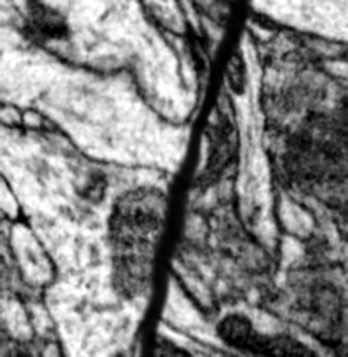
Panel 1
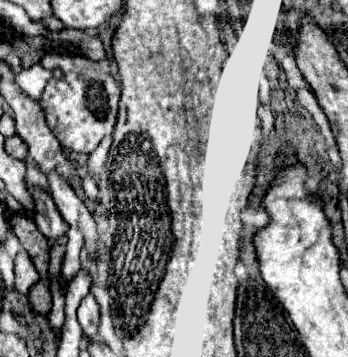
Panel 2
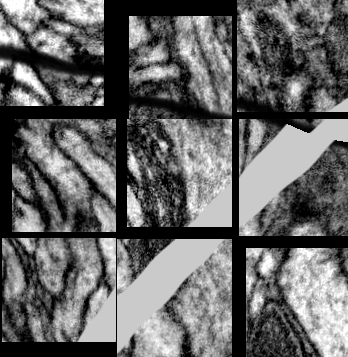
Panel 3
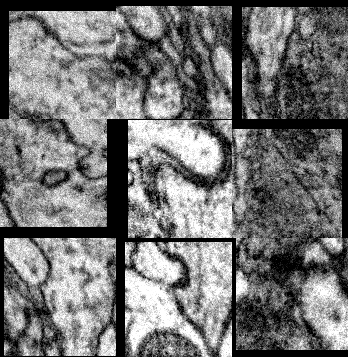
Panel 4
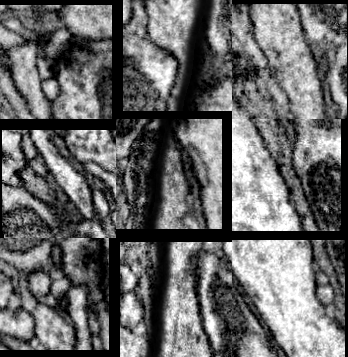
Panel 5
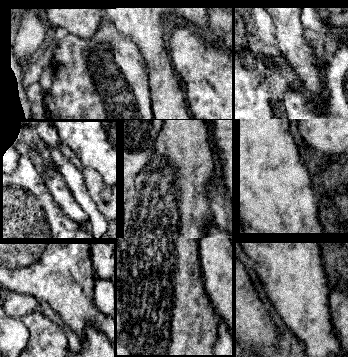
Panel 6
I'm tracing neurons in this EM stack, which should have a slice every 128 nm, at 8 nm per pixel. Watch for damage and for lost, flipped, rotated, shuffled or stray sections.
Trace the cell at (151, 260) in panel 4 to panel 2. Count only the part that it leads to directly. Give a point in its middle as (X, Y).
(31, 123)

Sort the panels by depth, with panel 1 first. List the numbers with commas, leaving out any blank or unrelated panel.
1, 4, 3, 2, 5, 6

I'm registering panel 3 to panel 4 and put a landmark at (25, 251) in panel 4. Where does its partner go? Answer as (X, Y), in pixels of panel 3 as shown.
(27, 225)

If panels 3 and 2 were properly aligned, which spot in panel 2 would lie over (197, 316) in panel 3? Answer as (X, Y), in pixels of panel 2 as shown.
(168, 303)

